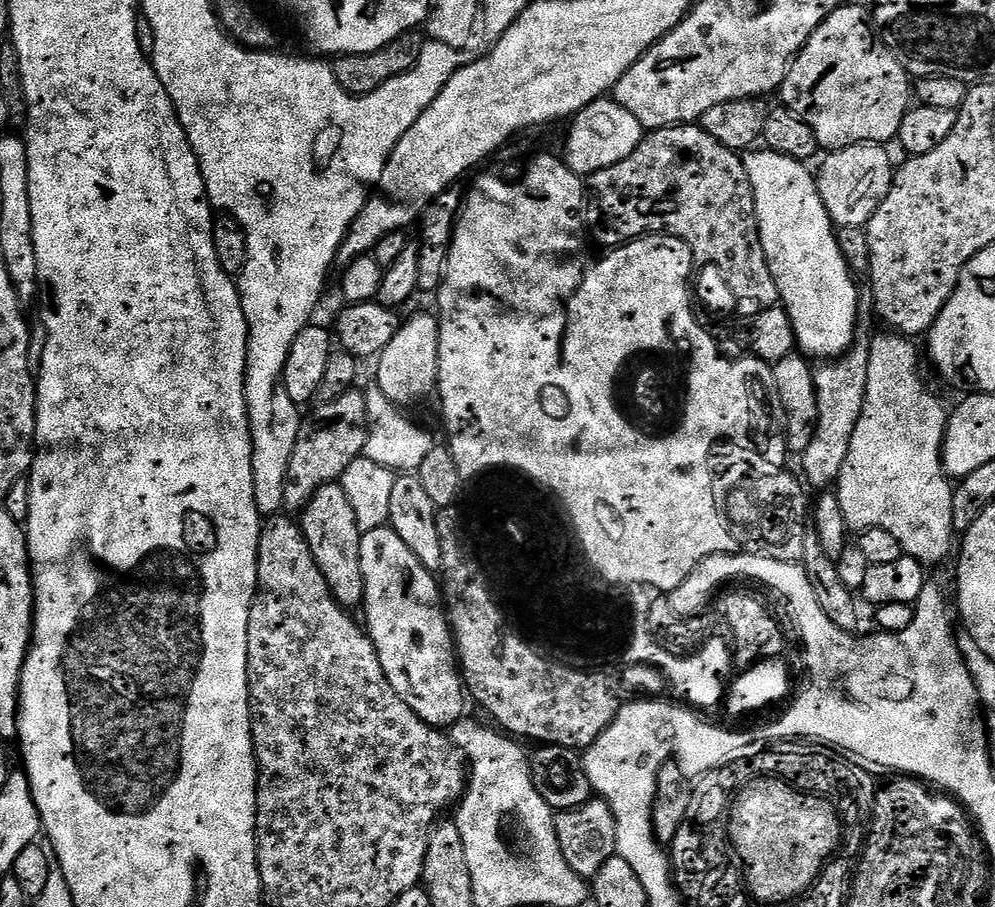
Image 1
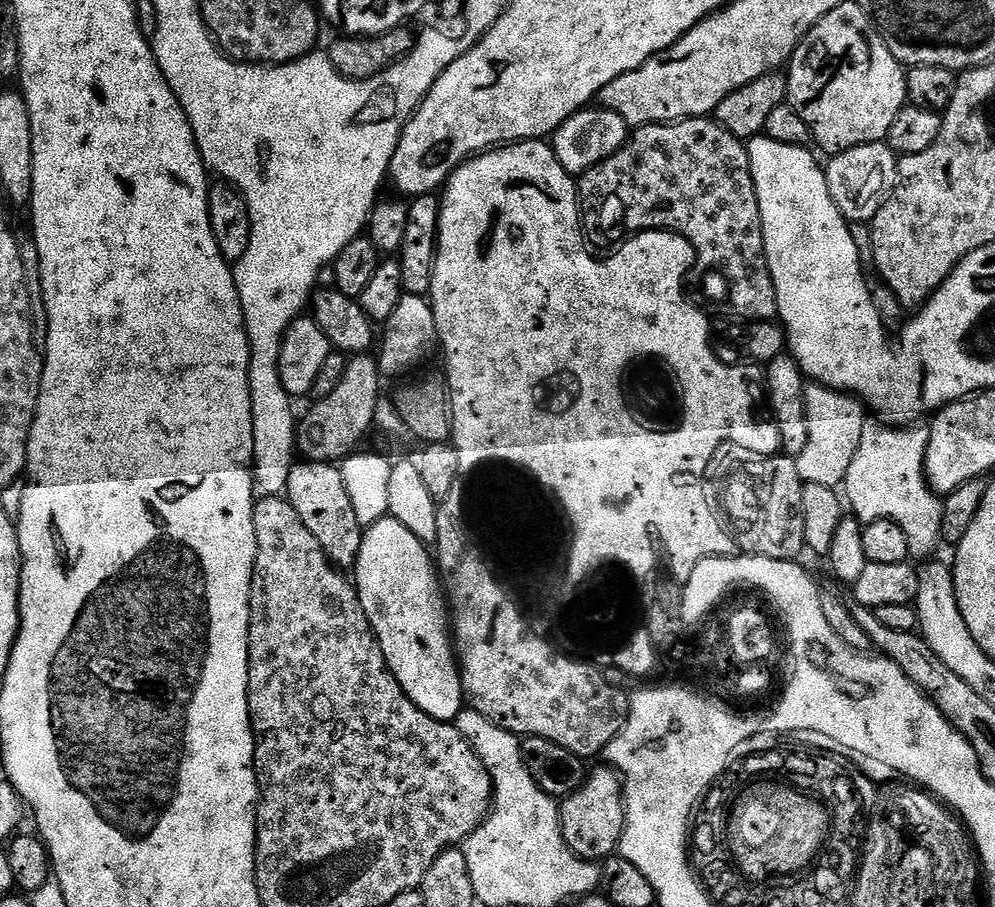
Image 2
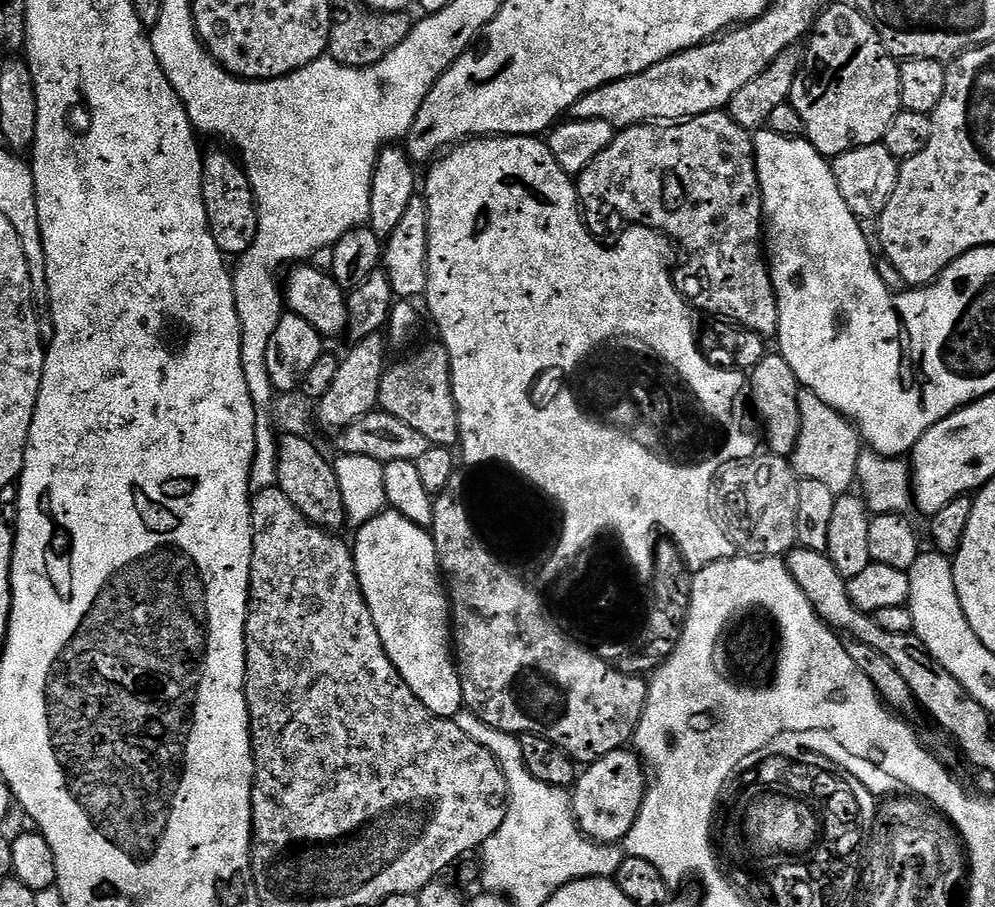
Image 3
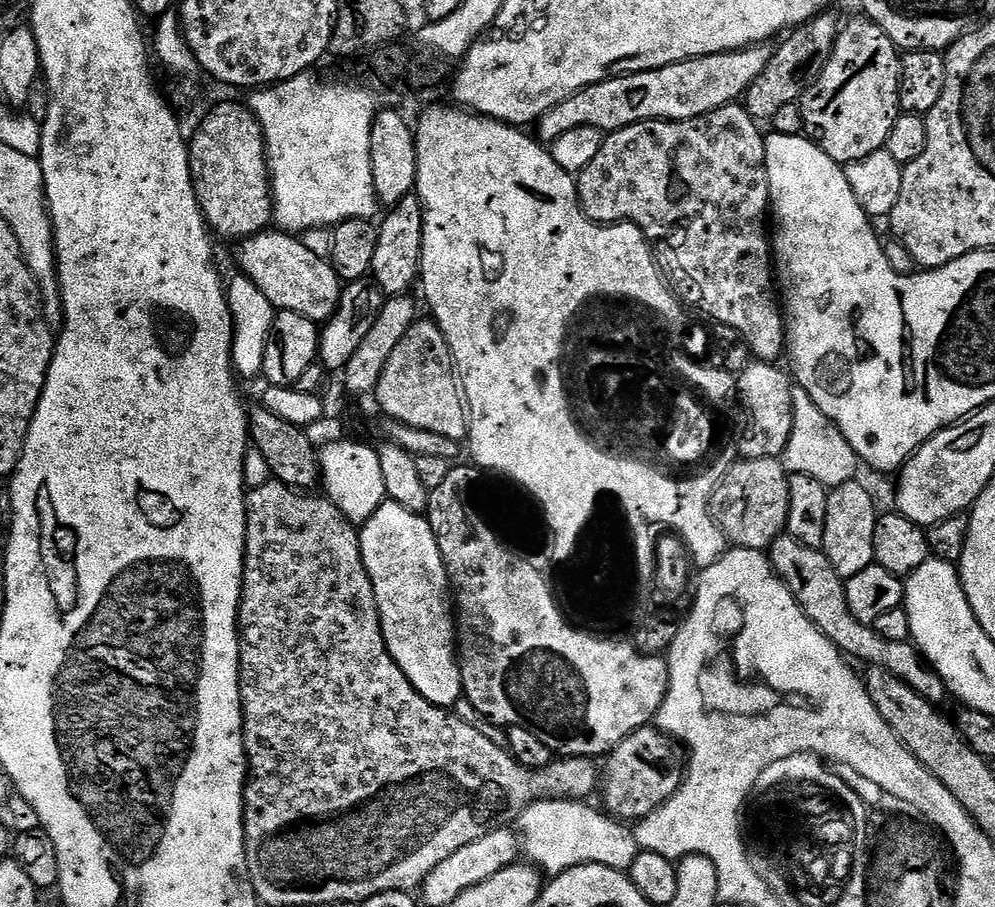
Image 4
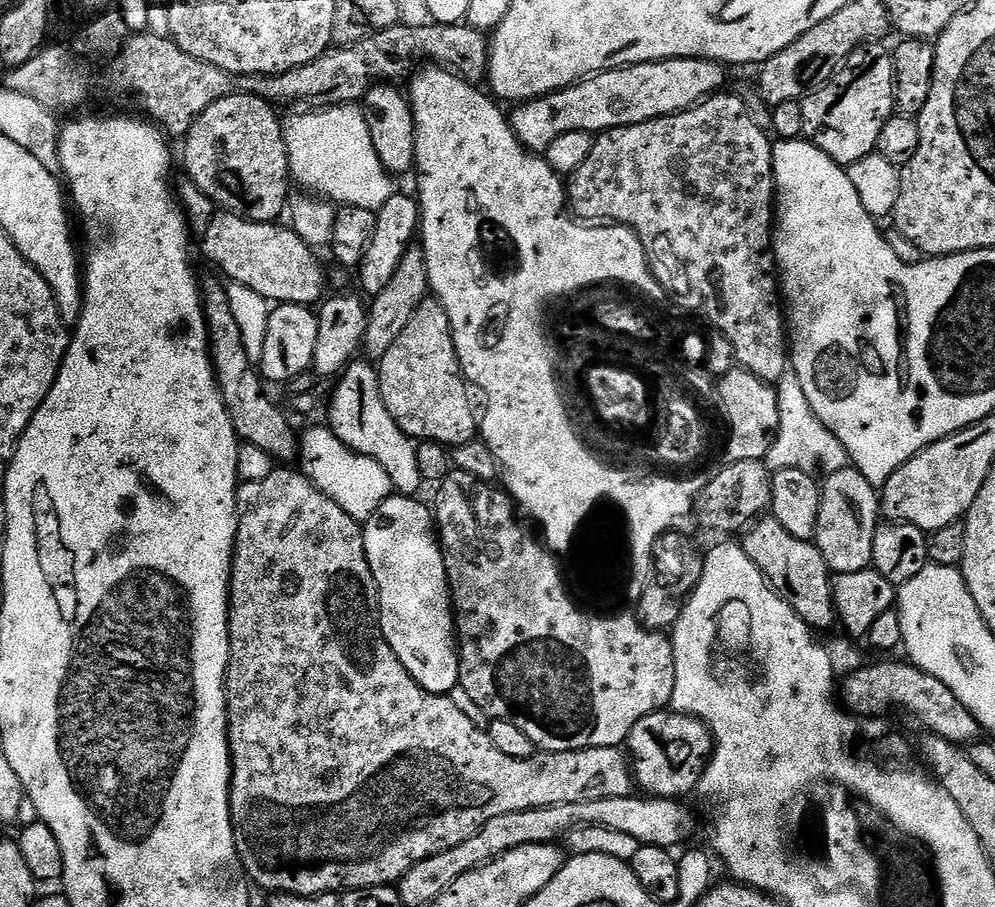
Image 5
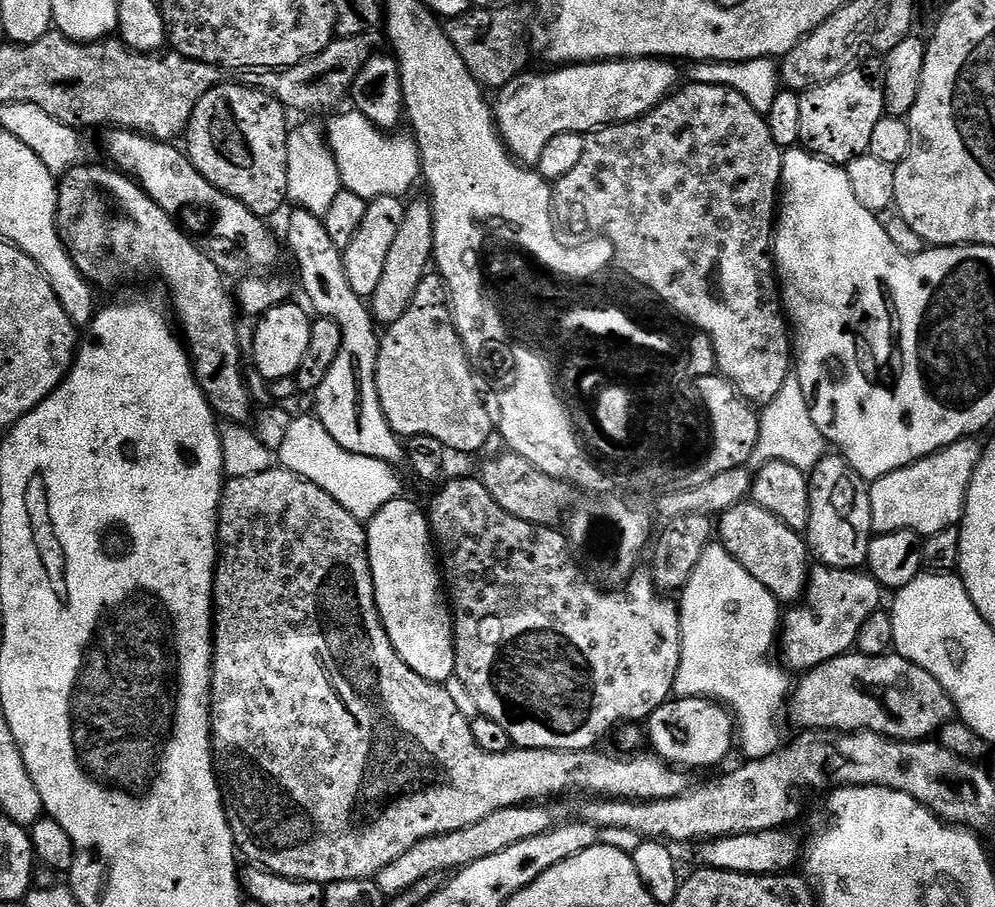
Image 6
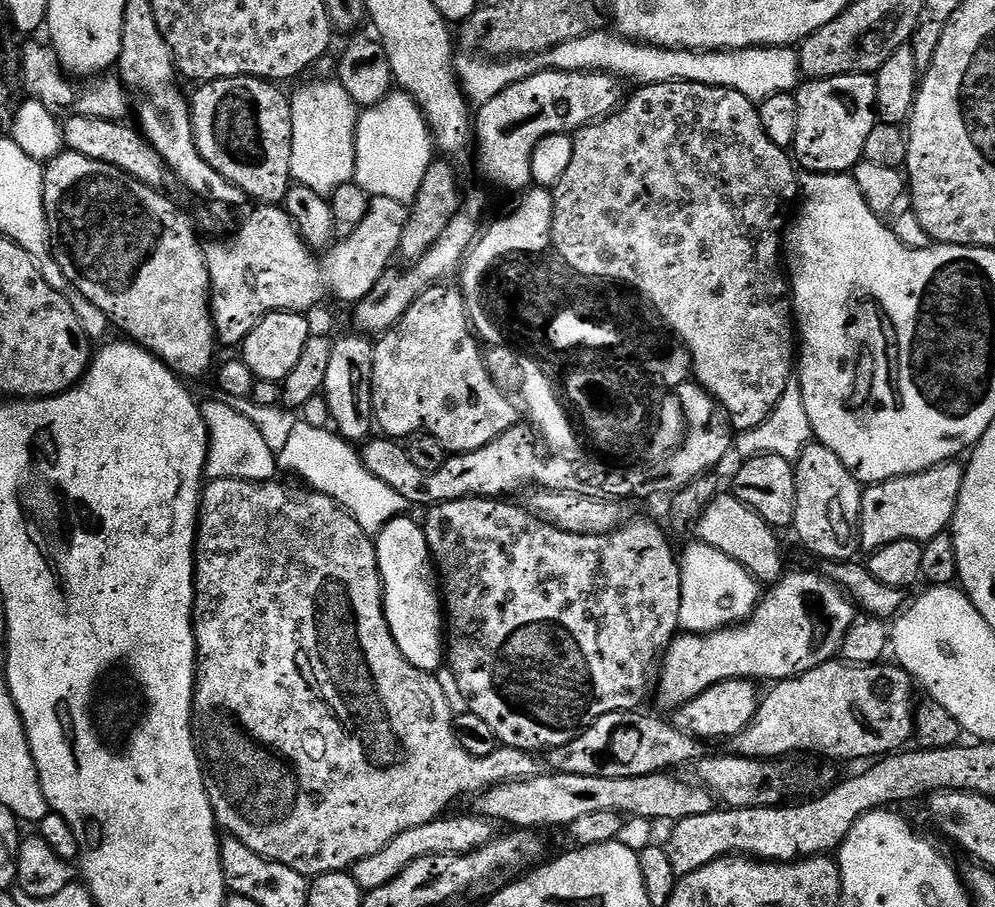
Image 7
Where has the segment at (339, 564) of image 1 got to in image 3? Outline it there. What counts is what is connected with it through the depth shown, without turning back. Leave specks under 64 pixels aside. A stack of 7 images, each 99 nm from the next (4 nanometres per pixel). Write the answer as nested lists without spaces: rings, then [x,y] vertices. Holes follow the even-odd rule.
[[[284,434],[279,437],[280,453],[276,483],[307,520],[326,532],[336,534],[341,531],[340,527],[345,527],[348,519],[346,506],[342,502],[342,489],[338,486],[338,474],[333,461],[328,461],[309,440],[307,435]]]

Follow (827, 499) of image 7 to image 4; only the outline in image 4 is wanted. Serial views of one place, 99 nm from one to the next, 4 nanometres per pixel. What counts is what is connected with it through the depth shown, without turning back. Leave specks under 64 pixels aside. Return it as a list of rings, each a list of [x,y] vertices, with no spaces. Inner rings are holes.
[[[859,479],[848,480],[842,486],[831,489],[826,502],[826,538],[822,550],[826,554],[830,566],[834,566],[834,570],[842,578],[862,574],[862,570],[866,570],[866,566],[870,566],[874,562],[874,526],[878,509],[876,509],[875,502],[872,501],[871,494],[860,483]]]

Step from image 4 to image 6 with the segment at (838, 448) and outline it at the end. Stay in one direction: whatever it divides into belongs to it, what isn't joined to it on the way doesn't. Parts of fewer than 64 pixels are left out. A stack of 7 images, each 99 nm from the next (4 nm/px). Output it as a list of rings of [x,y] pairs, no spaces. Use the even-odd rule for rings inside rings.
[[[789,374],[786,382],[782,382],[782,390],[774,394],[770,403],[763,405],[759,413],[760,429],[758,442],[754,445],[751,463],[759,466],[770,462],[790,462],[790,466],[798,466],[805,474],[822,462],[830,445],[824,439],[822,430],[814,426],[814,418],[810,418],[810,406],[806,402],[806,393],[802,391],[802,382],[794,374]]]

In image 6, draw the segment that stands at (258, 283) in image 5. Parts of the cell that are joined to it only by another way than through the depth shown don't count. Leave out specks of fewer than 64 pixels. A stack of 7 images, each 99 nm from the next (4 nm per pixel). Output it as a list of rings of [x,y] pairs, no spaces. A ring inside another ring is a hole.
[[[108,128],[105,133],[104,152],[113,160],[111,163],[125,176],[131,176],[153,202],[162,206],[162,210],[166,210],[166,214],[170,214],[173,218],[180,218],[187,208],[205,208],[212,215],[212,236],[220,244],[207,245],[206,251],[208,257],[220,267],[225,277],[247,278],[253,274],[268,274],[275,269],[272,267],[280,260],[281,241],[279,244],[275,234],[264,225],[267,223],[261,217],[255,216],[242,202],[238,202],[238,198],[230,198],[230,194],[206,182],[206,178],[202,178],[202,174],[194,166],[187,151],[180,149],[179,152],[175,143],[156,140],[152,136],[143,136],[141,132],[131,132],[125,128]]]

